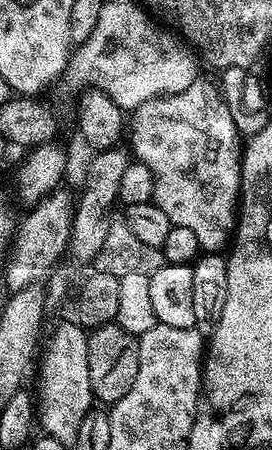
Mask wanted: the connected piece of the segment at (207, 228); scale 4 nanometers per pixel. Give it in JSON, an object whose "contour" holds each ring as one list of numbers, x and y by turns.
{"contour":[[196,83,192,87,188,87,179,93,173,93,167,97,157,97,156,99,148,99,148,103,144,103,141,107,133,110,128,117,128,141,130,137,130,145,128,144,129,152,132,154,133,160,137,164,146,168,146,172,150,174,154,182,153,204,156,206,157,212,165,217,171,225,179,225,186,227,188,231,192,231,192,235,196,235,199,246,206,251,218,251,231,240,234,226,236,224,236,210,240,204,240,184,242,181,242,151,244,148,243,142,238,142,238,125,234,122,232,109,229,104,226,105,221,101,223,98,217,92,213,93,210,89,201,89,201,84]]}

